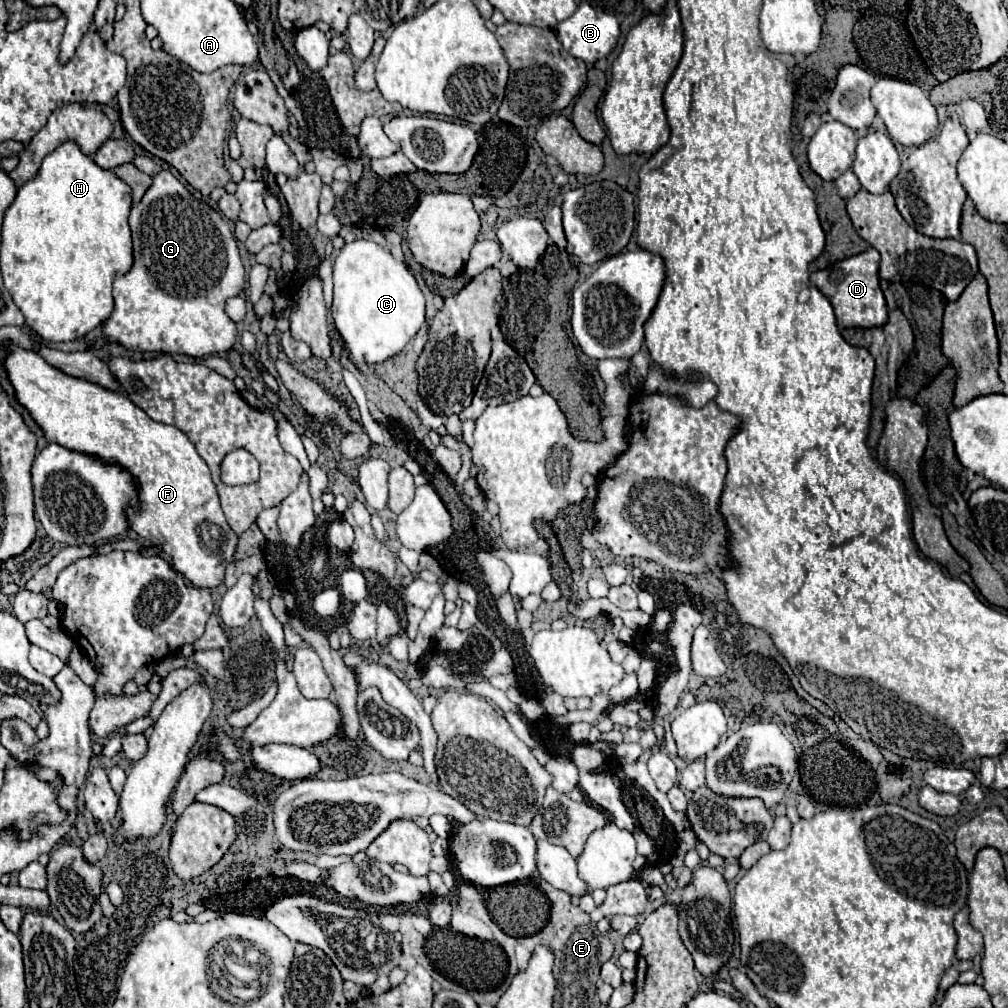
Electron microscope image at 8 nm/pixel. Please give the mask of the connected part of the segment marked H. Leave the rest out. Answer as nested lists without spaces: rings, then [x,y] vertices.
[[[63,142],[61,146],[57,146],[51,154],[47,154],[43,158],[39,172],[31,180],[27,180],[23,186],[19,186],[17,198],[7,208],[5,218],[3,218],[3,230],[1,230],[1,270],[3,270],[5,288],[13,296],[13,302],[23,312],[29,328],[35,330],[43,340],[49,340],[49,342],[69,342],[69,340],[83,338],[87,332],[91,332],[93,328],[97,328],[99,324],[103,324],[111,316],[111,312],[113,312],[113,294],[111,294],[113,280],[115,280],[117,274],[119,276],[127,274],[127,270],[131,270],[131,262],[133,262],[129,212],[131,212],[131,186],[127,186],[111,170],[105,170],[105,168],[97,166],[91,156],[81,152],[77,142]]]

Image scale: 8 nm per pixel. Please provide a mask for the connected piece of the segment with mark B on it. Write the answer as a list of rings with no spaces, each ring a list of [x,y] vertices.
[[[581,2],[573,16],[559,22],[557,38],[571,56],[593,64],[605,58],[615,46],[619,24],[613,14]]]

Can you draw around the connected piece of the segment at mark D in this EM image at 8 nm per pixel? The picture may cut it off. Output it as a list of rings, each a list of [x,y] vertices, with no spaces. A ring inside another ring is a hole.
[[[869,248],[861,254],[849,256],[825,270],[811,274],[811,282],[829,298],[839,328],[875,328],[887,322],[887,306],[879,288],[879,252]]]

